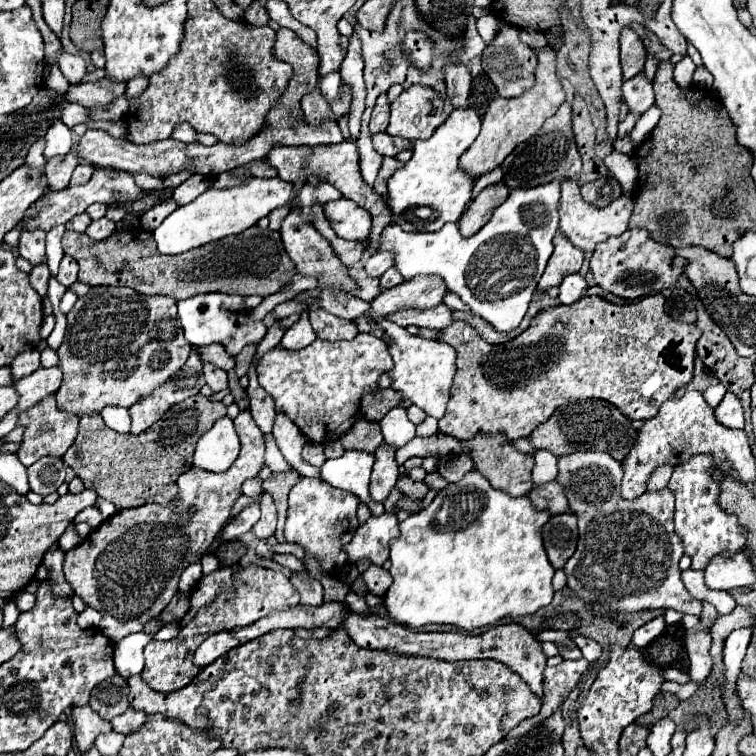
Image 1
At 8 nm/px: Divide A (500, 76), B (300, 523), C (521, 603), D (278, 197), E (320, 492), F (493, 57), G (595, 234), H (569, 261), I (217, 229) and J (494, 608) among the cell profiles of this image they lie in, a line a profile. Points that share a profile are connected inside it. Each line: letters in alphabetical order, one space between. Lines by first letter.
A F
B E
C J
D I
G
H

